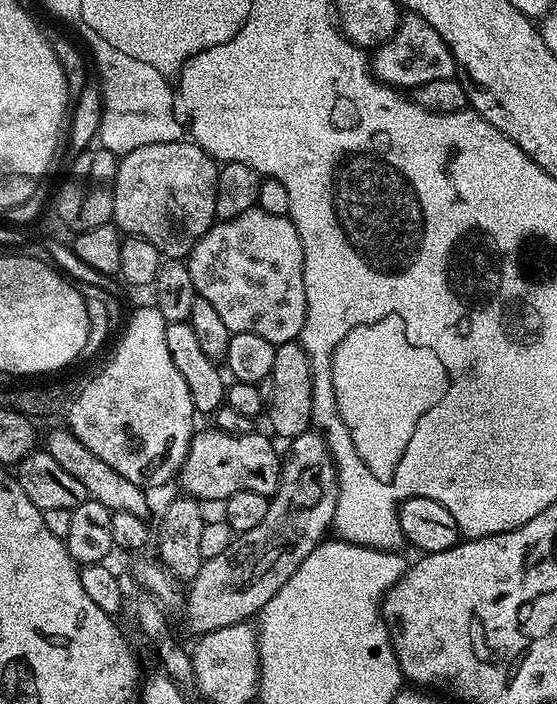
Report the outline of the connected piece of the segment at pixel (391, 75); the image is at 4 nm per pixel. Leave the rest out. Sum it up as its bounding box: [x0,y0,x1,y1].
[370,14,458,90]

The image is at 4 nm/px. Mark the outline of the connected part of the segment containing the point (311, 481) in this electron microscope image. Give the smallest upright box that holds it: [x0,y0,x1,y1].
[182,430,338,634]

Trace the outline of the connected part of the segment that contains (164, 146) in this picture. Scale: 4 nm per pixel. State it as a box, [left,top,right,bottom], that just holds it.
[112,138,219,257]

